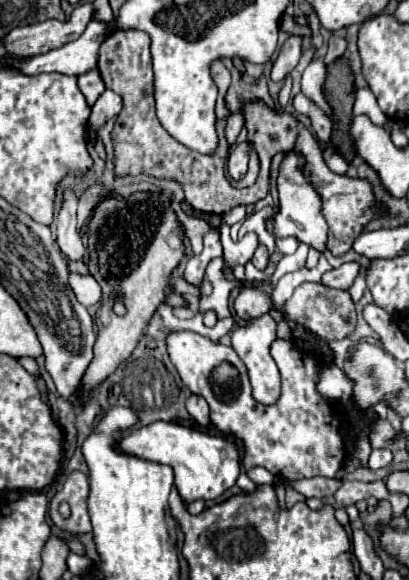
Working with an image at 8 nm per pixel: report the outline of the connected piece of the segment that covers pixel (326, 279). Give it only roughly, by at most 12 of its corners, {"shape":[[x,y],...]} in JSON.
{"shape":[[345,263],[323,275],[323,285],[347,291],[359,273],[357,263]]}

